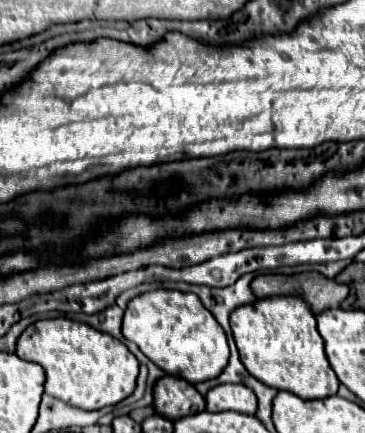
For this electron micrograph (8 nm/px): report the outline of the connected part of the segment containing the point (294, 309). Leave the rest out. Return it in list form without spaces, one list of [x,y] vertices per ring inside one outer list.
[[[300,297],[256,299],[254,303],[232,311],[230,327],[242,365],[258,381],[280,391],[290,391],[300,399],[324,399],[336,395],[340,381],[324,355],[316,317]]]

